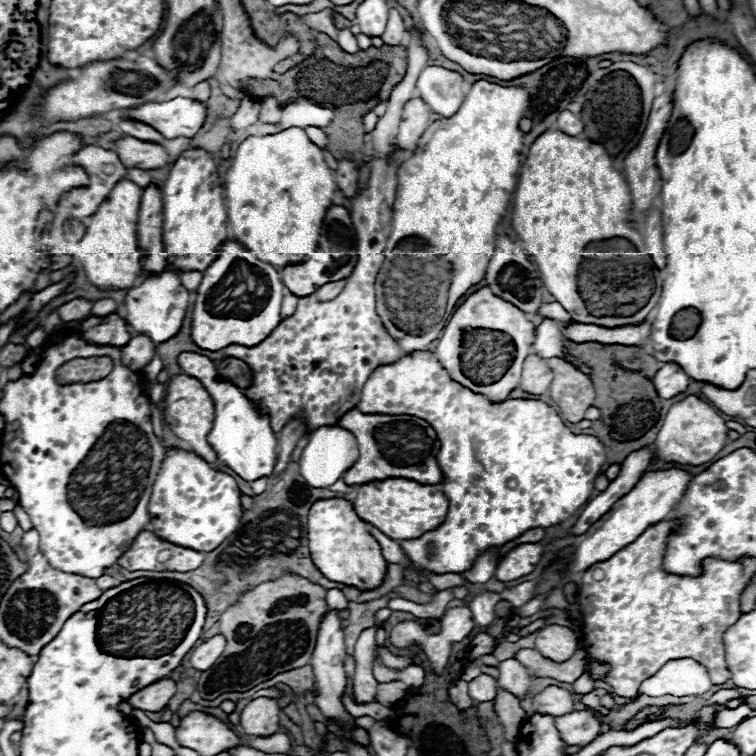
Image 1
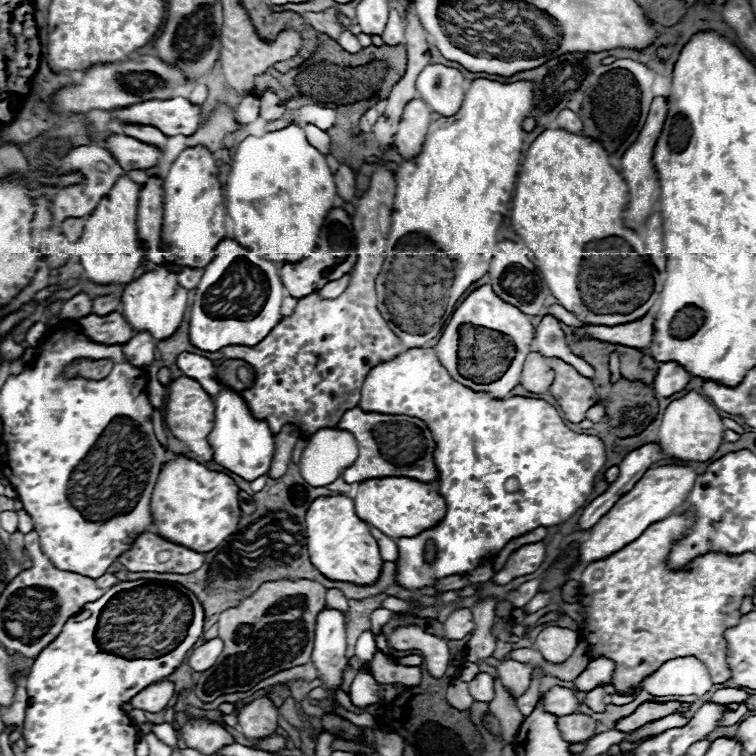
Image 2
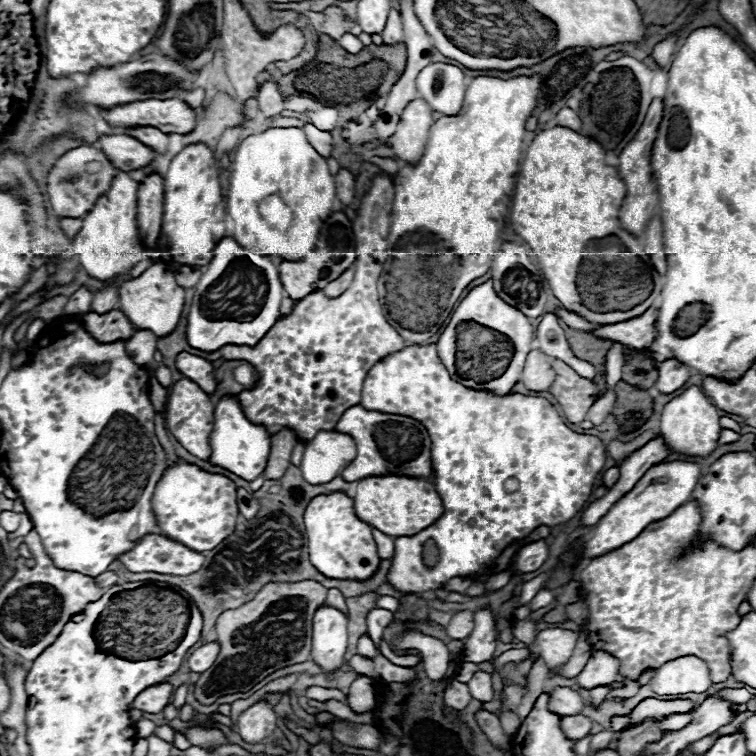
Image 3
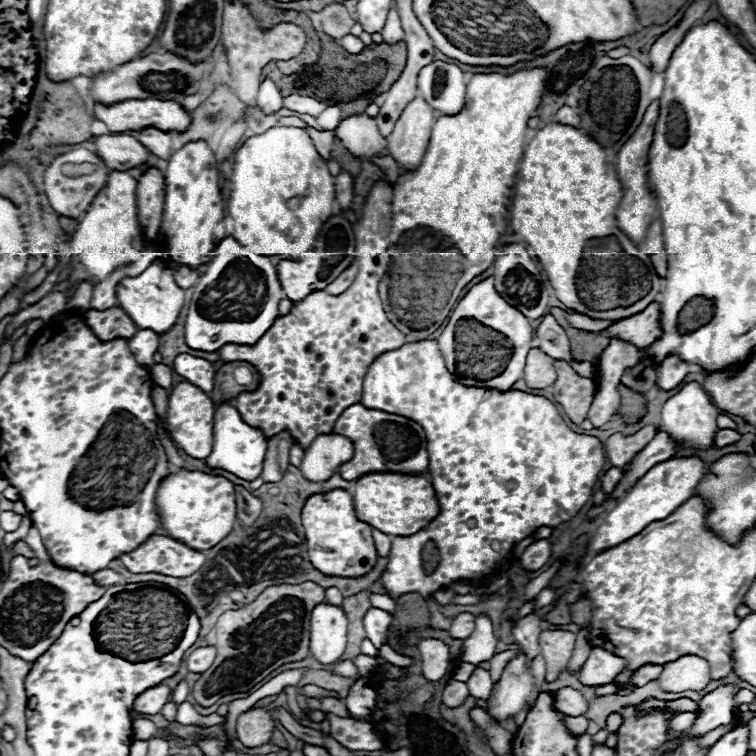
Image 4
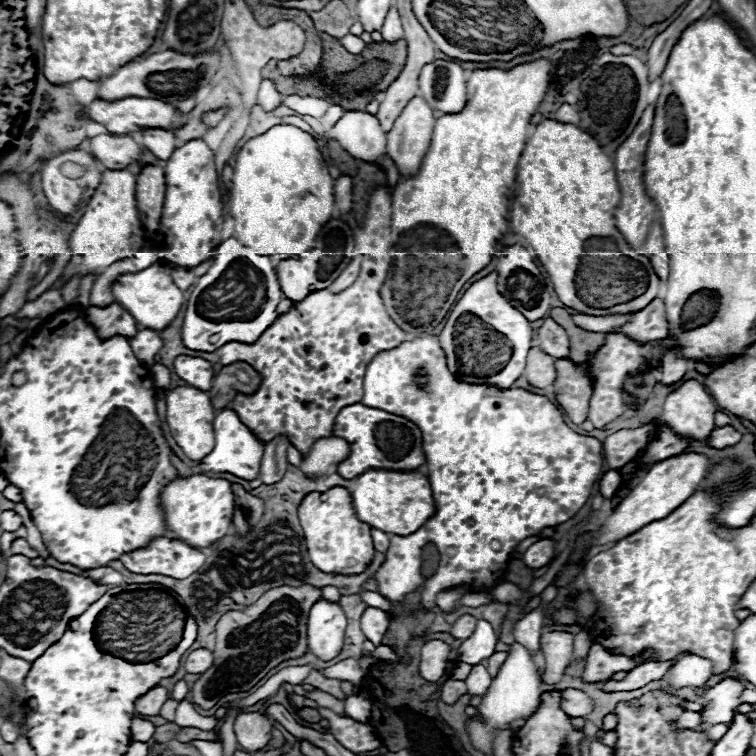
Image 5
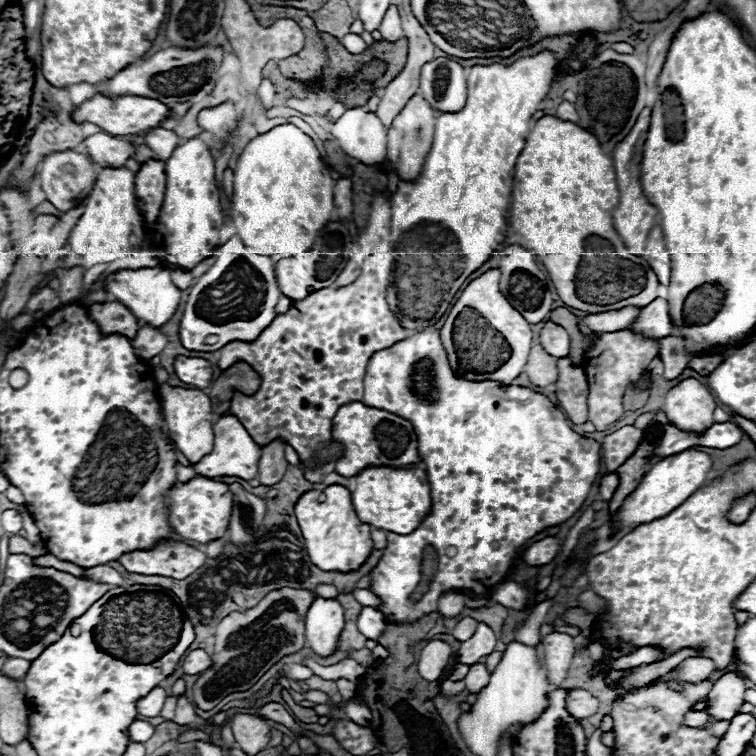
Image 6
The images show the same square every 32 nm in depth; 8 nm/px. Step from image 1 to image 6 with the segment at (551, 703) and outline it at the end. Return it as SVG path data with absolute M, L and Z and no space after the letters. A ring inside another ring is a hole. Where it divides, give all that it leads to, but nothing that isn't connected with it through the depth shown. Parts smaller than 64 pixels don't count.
M568 690L566 710L570 716L588 718L596 712L596 708L598 708L598 700L590 696L586 690Z

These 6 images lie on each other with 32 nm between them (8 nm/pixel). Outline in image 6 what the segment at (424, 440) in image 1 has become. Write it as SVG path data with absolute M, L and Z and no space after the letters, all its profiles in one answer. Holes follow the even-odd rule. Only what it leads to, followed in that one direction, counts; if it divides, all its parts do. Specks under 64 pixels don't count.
M350 402L342 406L332 420L332 438L338 438L344 444L344 456L336 462L336 472L340 476L356 476L368 466L412 466L422 462L418 454L418 436L414 426L386 410L368 408L362 402Z

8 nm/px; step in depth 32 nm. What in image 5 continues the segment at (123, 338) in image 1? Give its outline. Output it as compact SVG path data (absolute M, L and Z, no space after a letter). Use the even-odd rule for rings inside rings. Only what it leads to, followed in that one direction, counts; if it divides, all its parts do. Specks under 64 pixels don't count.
M112 304L108 308L90 306L86 310L86 320L96 328L100 338L112 338L112 336L132 338L138 332L136 320L120 304Z

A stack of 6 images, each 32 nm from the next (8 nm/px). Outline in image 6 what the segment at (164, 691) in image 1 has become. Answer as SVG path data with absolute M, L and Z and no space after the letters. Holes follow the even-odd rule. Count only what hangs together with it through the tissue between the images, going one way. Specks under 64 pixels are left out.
M156 686L156 688L152 688L152 692L148 692L148 696L142 696L136 702L136 710L138 710L138 714L148 716L148 718L158 716L160 710L162 710L164 700L166 700L166 690L160 688L160 686Z

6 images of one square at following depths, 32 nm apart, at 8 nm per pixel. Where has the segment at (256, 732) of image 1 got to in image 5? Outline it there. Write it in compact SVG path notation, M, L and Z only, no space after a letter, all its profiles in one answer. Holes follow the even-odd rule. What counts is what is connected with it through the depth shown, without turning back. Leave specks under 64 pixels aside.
M262 710L244 712L244 714L238 714L234 722L234 732L236 732L236 740L240 742L240 746L248 752L254 752L254 750L264 748L270 742L272 720Z

